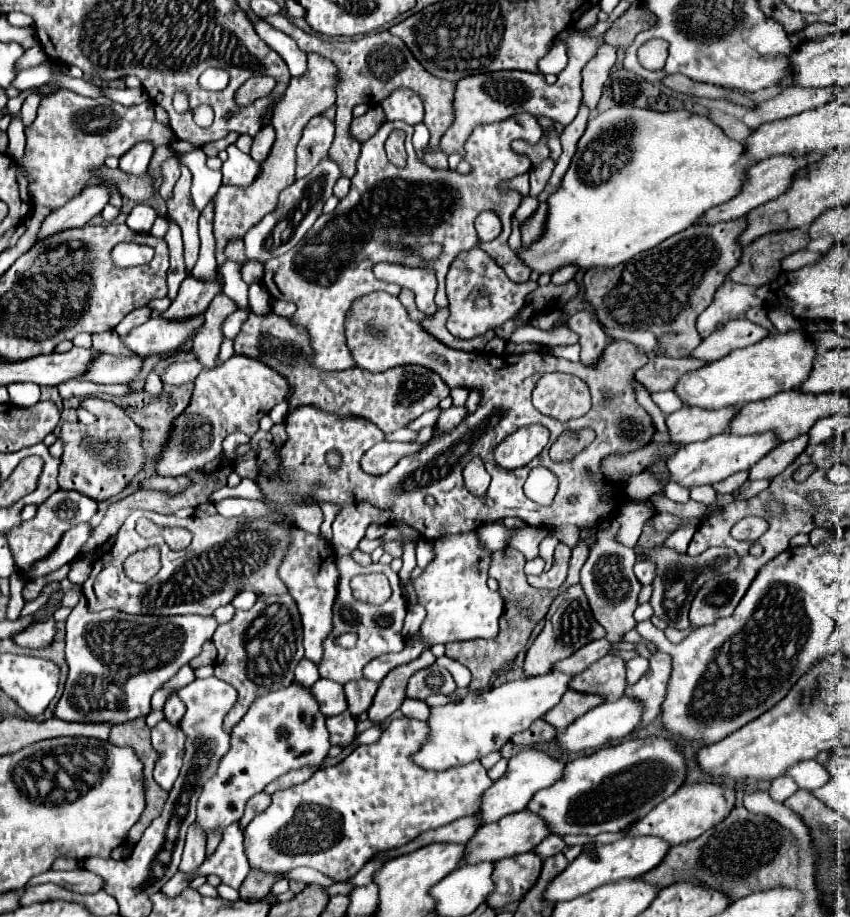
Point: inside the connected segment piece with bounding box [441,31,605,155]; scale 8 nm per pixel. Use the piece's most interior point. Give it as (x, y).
(479, 99)

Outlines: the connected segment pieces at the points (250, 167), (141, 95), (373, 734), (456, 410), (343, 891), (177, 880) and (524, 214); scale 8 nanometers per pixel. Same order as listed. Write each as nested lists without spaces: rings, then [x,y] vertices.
[[[235,145],[227,147],[229,159],[223,163],[223,185],[249,185],[255,175],[259,175],[259,163],[249,159],[249,155],[241,153]]]
[[[101,87],[101,93],[103,93],[103,97],[111,99],[115,103],[121,103],[125,107],[137,105],[137,103],[143,103],[143,101],[149,99],[149,95],[147,95],[145,89],[129,89],[129,87],[125,87],[125,89],[113,89],[113,87]]]
[[[373,725],[371,729],[367,729],[365,733],[361,733],[361,735],[357,735],[357,739],[353,741],[355,745],[361,745],[361,743],[373,743],[373,741],[377,741],[379,739],[379,735],[385,731],[385,725]]]
[[[461,405],[461,407],[449,407],[449,409],[445,409],[441,413],[439,423],[435,425],[435,429],[443,431],[443,433],[451,431],[453,427],[457,427],[461,423],[461,417],[465,417],[465,415],[467,415],[467,407],[465,405]]]
[[[339,881],[339,883],[333,883],[333,885],[326,887],[327,894],[332,897],[335,895],[349,895],[351,891],[355,889],[353,883],[345,883],[345,881]]]
[[[177,871],[177,875],[169,881],[169,883],[165,883],[165,887],[161,889],[169,899],[173,899],[173,897],[177,897],[185,887],[187,887],[187,883],[185,883],[187,879],[181,879],[181,871]]]
[[[525,197],[523,201],[521,201],[521,207],[515,211],[515,219],[517,219],[517,223],[519,225],[523,225],[533,213],[535,213],[535,209],[539,207],[539,201],[535,199],[535,197]]]

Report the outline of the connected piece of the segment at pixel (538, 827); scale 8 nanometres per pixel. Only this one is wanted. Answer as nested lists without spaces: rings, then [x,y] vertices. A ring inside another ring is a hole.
[[[519,811],[513,815],[505,815],[495,823],[487,823],[477,831],[477,835],[469,841],[469,859],[465,863],[479,863],[479,861],[499,861],[505,857],[513,857],[519,853],[533,851],[547,835],[551,835],[547,823],[531,813],[531,811]]]

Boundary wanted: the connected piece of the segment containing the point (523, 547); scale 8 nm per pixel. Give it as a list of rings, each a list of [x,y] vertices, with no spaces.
[[[523,527],[523,529],[515,529],[511,539],[507,541],[507,547],[519,549],[527,559],[537,557],[539,553],[539,543],[547,537],[549,533],[545,529],[539,527]]]

